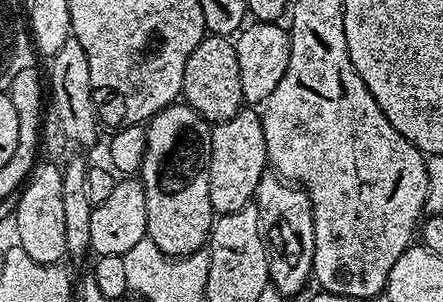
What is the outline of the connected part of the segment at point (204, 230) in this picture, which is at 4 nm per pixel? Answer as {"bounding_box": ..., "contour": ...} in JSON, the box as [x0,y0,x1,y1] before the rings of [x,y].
{"bounding_box":[137,101,213,257],"contour":[[[176,101],[151,116],[146,124],[147,140],[143,164],[137,172],[145,189],[145,217],[147,218],[146,238],[157,245],[166,255],[182,257],[194,255],[208,242],[213,222],[213,212],[209,201],[209,124],[193,110],[186,101]]]}

